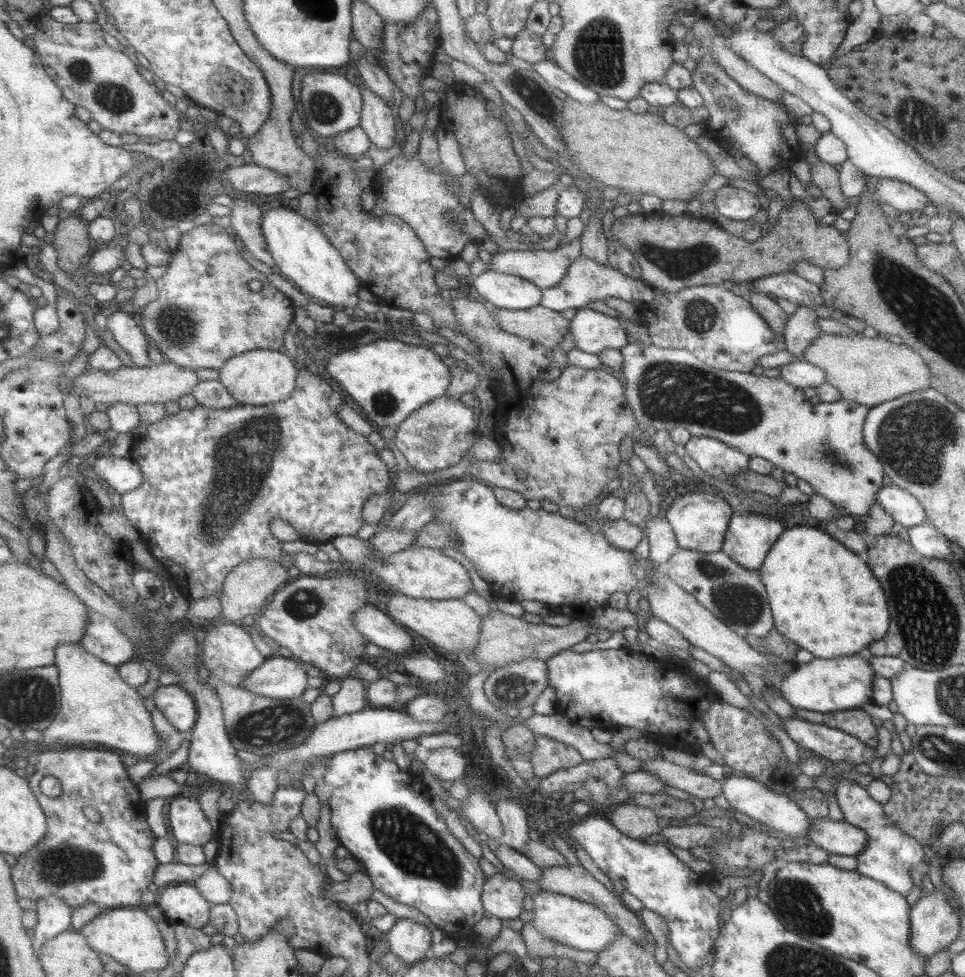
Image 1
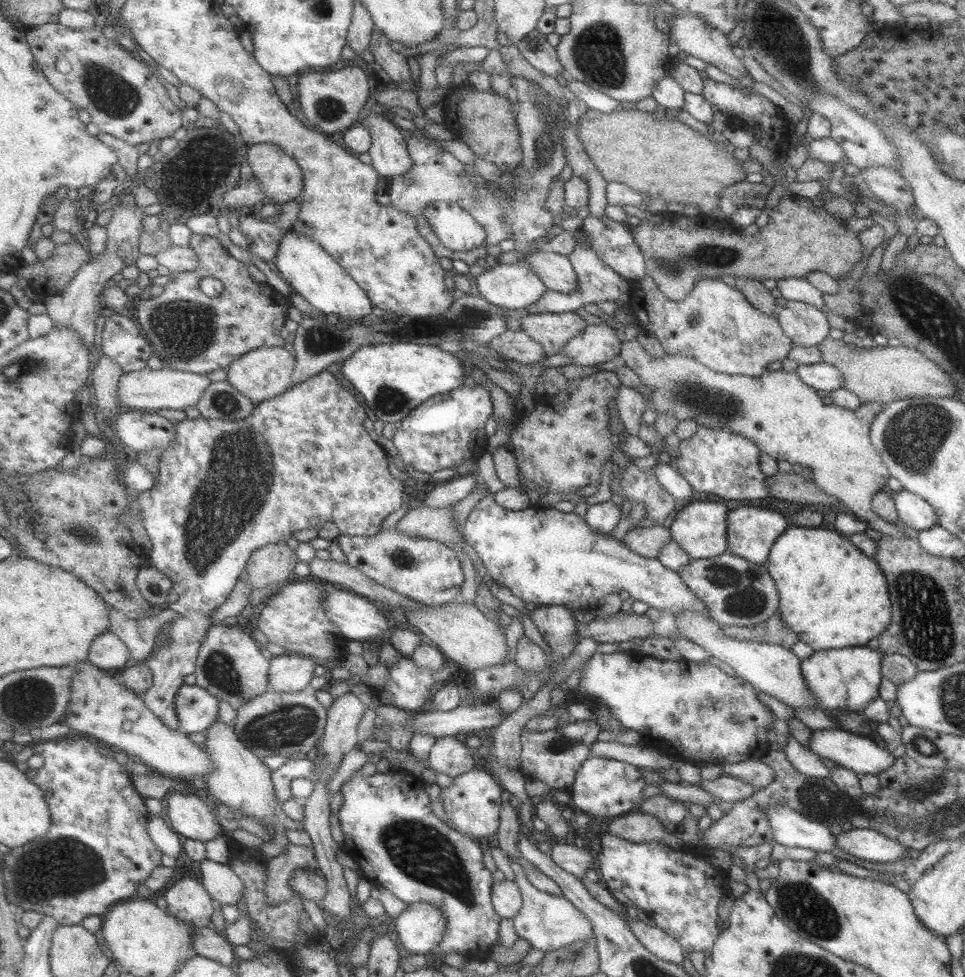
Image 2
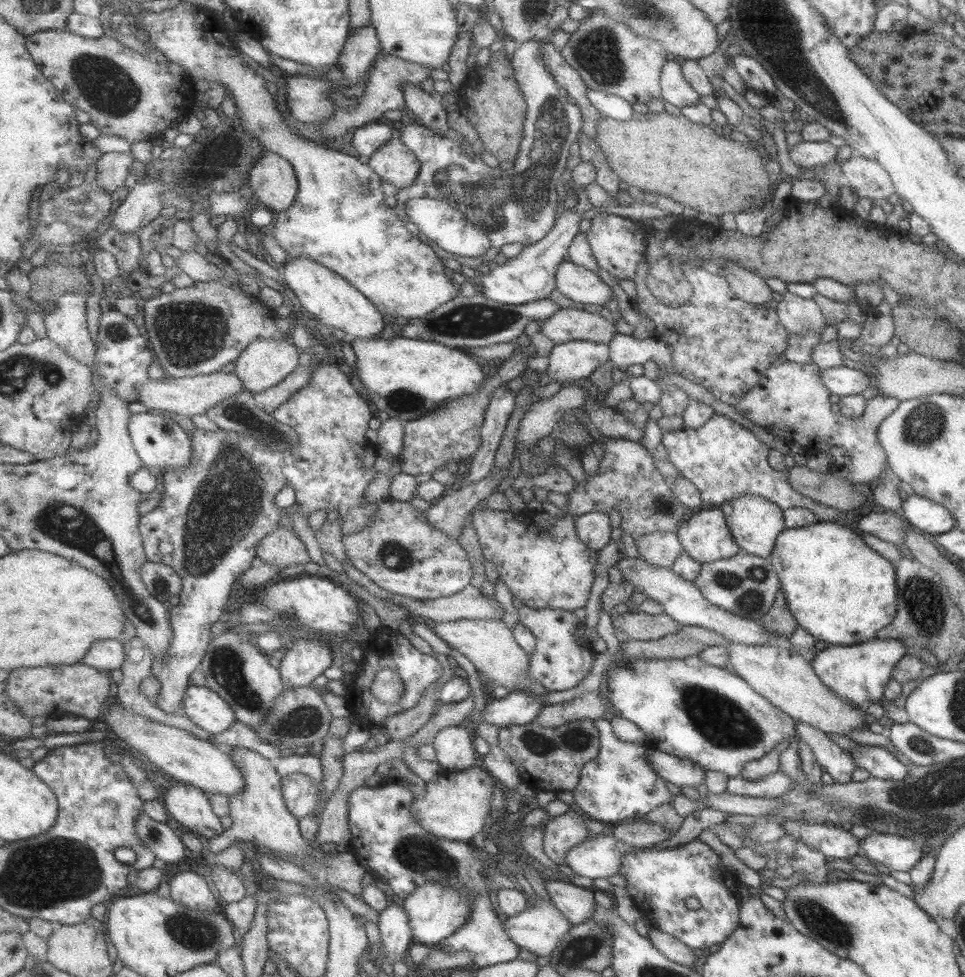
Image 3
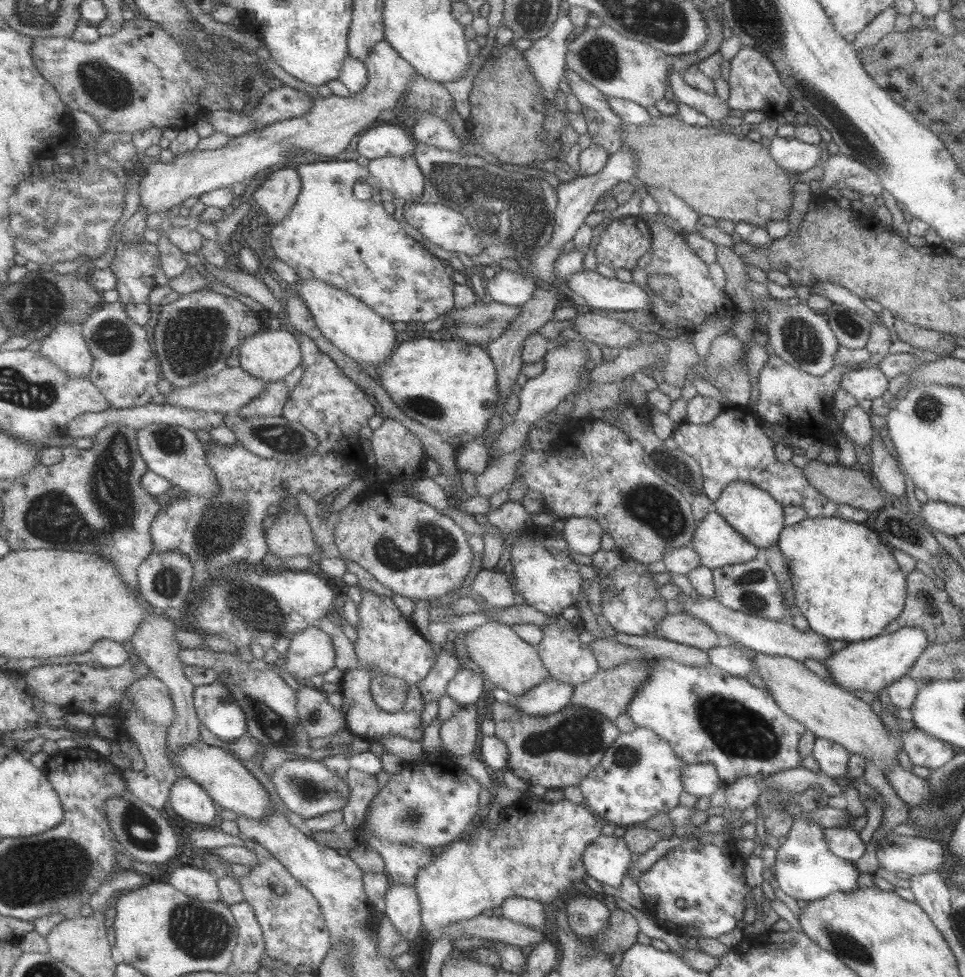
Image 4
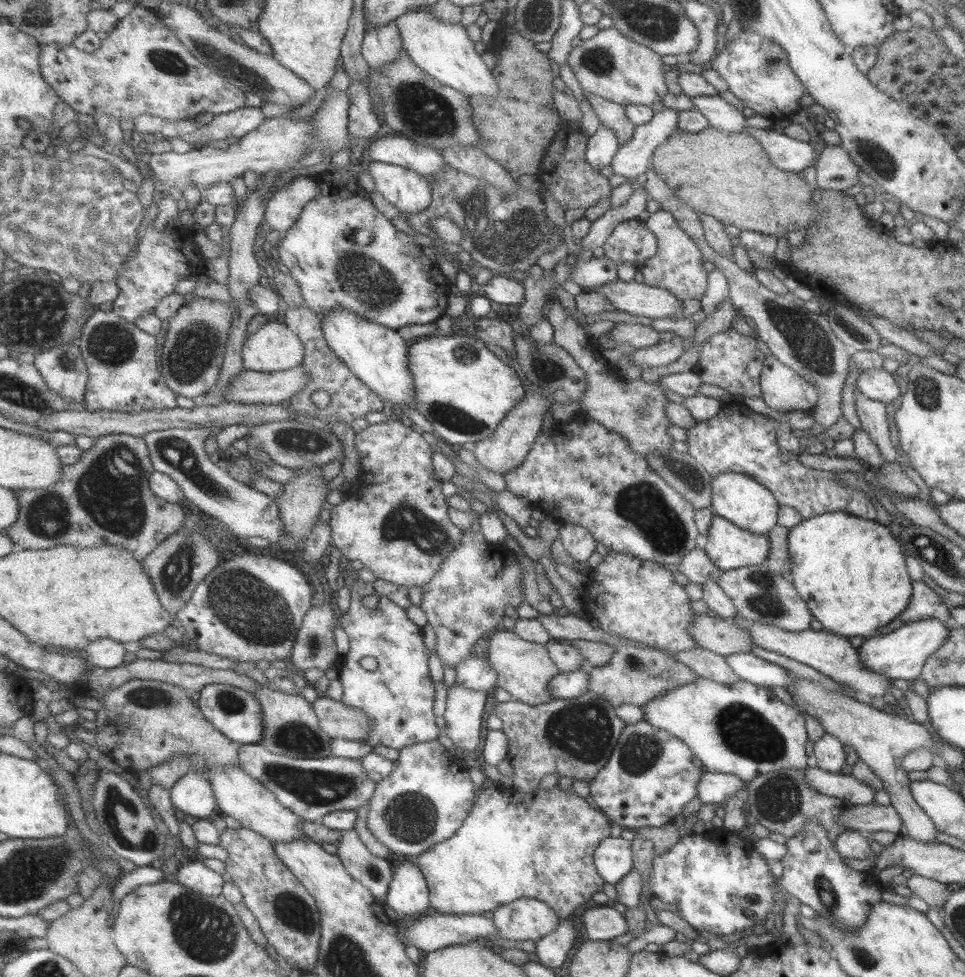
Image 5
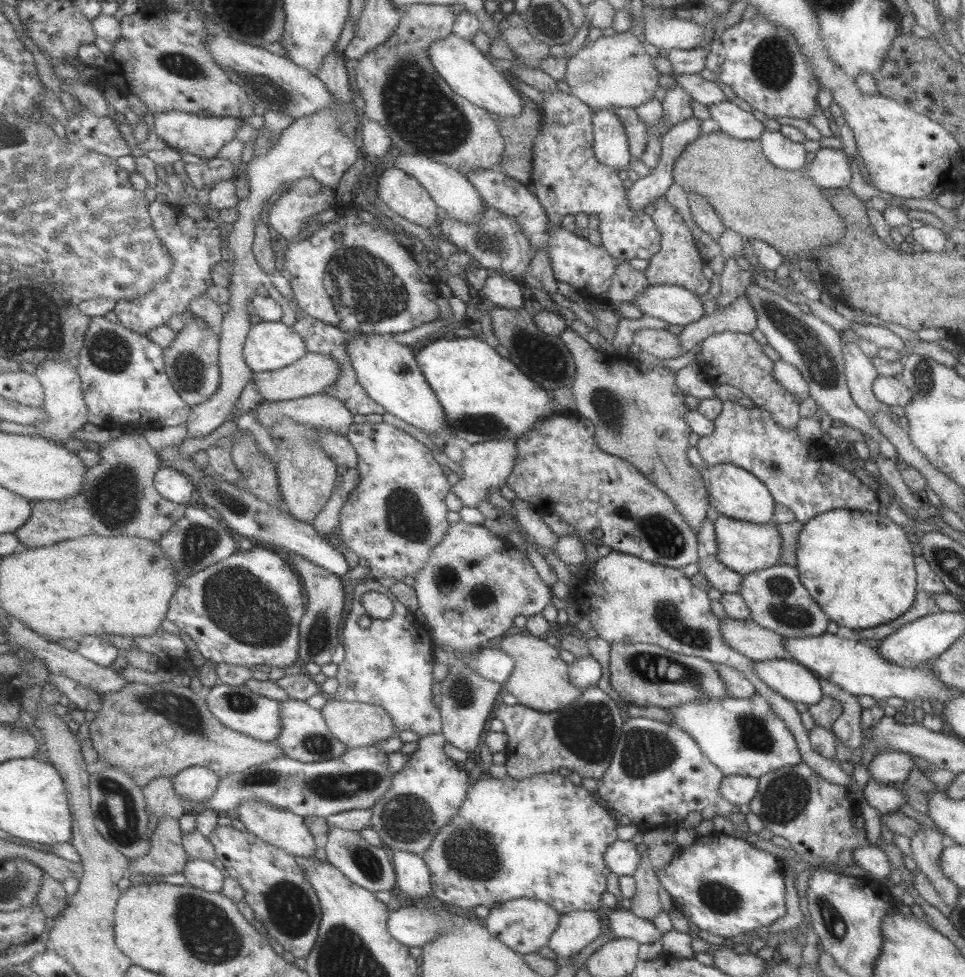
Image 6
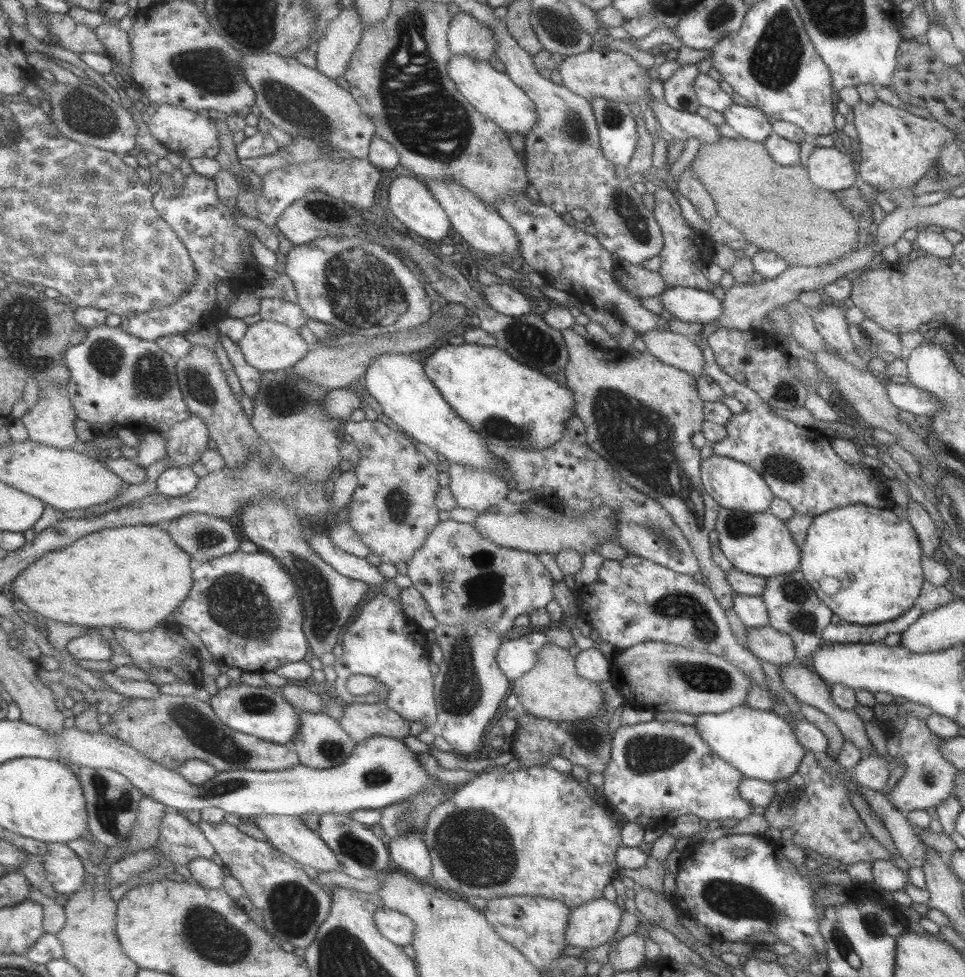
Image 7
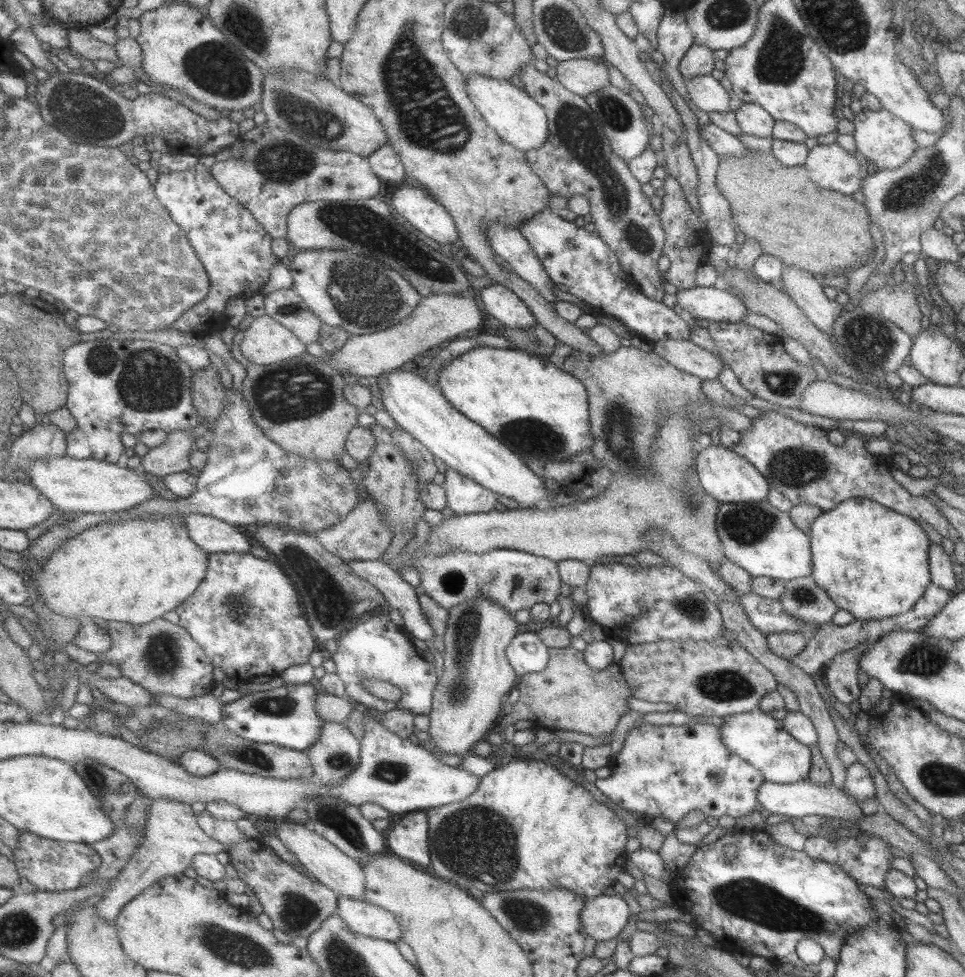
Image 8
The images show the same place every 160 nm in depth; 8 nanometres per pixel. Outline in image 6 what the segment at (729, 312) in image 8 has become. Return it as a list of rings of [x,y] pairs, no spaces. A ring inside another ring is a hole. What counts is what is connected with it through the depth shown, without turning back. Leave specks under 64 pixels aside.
[[[647,285],[630,305],[637,307],[642,316],[683,327],[704,314],[697,296],[677,285]]]

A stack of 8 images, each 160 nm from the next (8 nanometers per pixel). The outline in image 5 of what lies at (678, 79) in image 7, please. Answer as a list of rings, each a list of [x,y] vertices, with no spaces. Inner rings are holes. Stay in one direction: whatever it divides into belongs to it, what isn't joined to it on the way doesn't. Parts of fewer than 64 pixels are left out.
[[[663,107],[645,123],[634,128],[631,138],[618,146],[609,168],[610,174],[634,180],[645,174],[653,152],[676,127],[677,110]]]

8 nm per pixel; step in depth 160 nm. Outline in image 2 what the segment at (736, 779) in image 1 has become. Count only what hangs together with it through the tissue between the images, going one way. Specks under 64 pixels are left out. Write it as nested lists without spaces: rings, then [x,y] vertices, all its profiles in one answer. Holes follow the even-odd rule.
[[[788,806],[765,807],[764,815],[772,830],[772,840],[777,844],[809,848],[815,853],[829,852],[836,847],[834,831],[827,824],[809,820]]]

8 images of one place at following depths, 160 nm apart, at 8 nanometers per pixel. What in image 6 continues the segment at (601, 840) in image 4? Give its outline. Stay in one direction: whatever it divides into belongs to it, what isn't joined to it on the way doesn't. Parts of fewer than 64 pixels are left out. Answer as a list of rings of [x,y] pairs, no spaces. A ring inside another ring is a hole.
[[[616,840],[609,845],[604,855],[609,872],[617,876],[632,876],[639,866],[640,855],[636,851],[636,844],[632,841]]]

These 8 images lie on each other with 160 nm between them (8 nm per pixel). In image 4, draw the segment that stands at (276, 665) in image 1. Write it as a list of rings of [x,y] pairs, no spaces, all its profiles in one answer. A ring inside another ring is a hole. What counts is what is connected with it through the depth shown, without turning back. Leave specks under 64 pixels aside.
[[[312,624],[307,631],[290,639],[285,668],[300,683],[336,668],[337,652],[333,638]]]

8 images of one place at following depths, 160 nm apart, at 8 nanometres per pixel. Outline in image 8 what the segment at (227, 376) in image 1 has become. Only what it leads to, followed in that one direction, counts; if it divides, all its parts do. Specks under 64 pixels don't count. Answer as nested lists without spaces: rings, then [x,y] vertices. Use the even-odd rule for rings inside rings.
[[[272,316],[256,317],[244,331],[240,345],[242,354],[251,364],[279,364],[307,352],[307,345]]]

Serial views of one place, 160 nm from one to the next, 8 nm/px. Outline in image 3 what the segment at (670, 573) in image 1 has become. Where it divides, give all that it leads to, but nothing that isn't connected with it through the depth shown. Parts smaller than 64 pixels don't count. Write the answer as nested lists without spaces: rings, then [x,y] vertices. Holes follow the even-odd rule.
[[[741,550],[726,559],[700,563],[699,572],[692,583],[705,600],[747,620],[760,619],[769,610],[780,590],[780,582],[770,559]]]

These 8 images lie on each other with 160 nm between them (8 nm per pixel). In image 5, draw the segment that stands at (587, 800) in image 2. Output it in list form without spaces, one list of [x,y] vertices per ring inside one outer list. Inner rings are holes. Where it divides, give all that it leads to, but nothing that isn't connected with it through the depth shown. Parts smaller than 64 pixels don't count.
[[[641,720],[621,731],[608,762],[588,782],[587,798],[615,825],[633,831],[645,826],[658,827],[671,822],[685,803],[697,796],[697,782],[703,772],[705,768],[686,744]]]

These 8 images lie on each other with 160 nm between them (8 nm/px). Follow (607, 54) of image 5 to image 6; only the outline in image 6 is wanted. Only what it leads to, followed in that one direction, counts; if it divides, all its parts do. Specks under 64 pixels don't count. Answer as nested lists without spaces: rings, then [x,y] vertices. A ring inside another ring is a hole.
[[[623,31],[611,36],[601,35],[593,42],[585,42],[579,51],[568,60],[565,80],[571,88],[571,93],[580,97],[595,114],[601,109],[612,109],[613,107],[634,109],[640,104],[645,104],[654,98],[653,92],[658,86],[657,78],[659,75],[660,73],[653,67],[651,57],[643,49],[642,42],[639,42],[631,31]]]

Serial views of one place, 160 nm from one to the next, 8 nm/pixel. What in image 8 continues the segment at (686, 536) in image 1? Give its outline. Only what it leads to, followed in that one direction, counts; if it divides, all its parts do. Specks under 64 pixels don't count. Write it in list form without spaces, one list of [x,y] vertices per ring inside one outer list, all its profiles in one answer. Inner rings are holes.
[[[766,500],[760,502],[720,503],[715,519],[716,535],[724,558],[737,564],[751,576],[791,580],[809,576],[811,553],[809,534],[801,532],[787,512],[777,510]]]

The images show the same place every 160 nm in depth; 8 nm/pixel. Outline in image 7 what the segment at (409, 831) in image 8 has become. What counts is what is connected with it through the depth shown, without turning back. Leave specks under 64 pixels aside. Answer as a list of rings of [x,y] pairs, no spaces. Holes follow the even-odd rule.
[[[425,833],[407,834],[390,842],[393,865],[409,872],[418,880],[431,881],[432,856],[425,841]]]

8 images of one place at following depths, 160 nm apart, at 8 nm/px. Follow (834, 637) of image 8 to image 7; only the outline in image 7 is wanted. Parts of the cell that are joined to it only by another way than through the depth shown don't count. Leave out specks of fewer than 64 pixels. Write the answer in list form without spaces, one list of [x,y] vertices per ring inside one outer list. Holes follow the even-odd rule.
[[[914,605],[908,608],[901,616],[893,620],[874,625],[858,625],[841,621],[837,624],[829,623],[821,631],[821,646],[823,644],[859,644],[883,642],[889,634],[903,632],[917,617],[922,614],[921,609]]]

